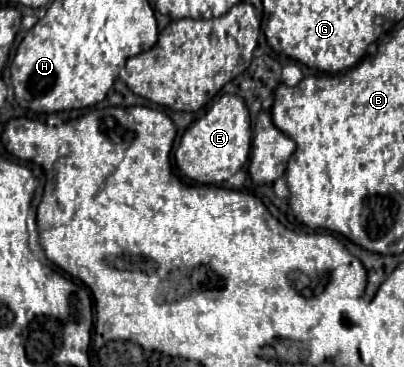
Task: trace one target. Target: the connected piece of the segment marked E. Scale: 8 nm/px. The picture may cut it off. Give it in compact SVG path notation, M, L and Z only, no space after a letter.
M222 94L210 104L206 114L184 132L174 160L180 173L194 182L222 184L244 166L250 148L252 130L246 102L236 94Z

